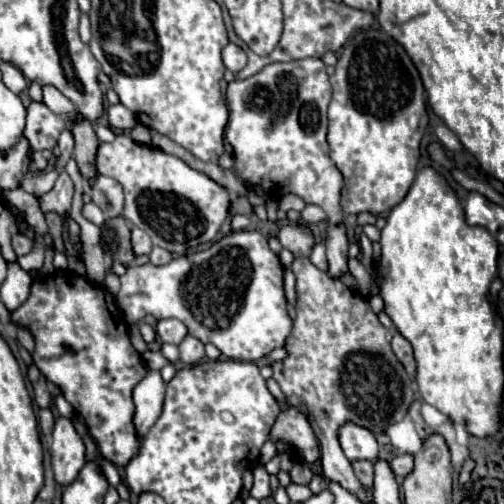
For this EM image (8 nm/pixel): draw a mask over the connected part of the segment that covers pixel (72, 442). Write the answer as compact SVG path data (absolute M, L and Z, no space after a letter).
M68 418L56 420L52 438L54 438L54 442L52 442L52 470L54 470L56 482L60 486L68 486L72 480L76 480L78 472L86 464L86 460L84 460L86 448Z

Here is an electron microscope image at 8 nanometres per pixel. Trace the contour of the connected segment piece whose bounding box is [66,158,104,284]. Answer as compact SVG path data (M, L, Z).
M74 158L68 160L66 164L66 172L70 174L72 182L74 182L74 202L72 202L72 210L70 210L70 218L78 222L80 226L80 242L82 242L82 254L84 254L84 264L86 264L86 276L92 278L96 284L104 282L104 252L100 246L100 228L90 224L84 216L82 216L82 176L78 172L78 166L74 162Z

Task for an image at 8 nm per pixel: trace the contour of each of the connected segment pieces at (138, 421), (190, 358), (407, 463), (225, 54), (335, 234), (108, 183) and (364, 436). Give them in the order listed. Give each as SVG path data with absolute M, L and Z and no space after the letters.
M148 370L146 378L136 384L132 392L134 400L134 428L138 438L144 438L146 432L156 424L162 412L162 402L164 402L164 380L160 372Z
M186 336L182 342L180 342L180 360L188 366L194 366L198 362L204 360L204 344L194 338L194 336Z
M398 454L392 458L390 468L396 476L406 476L408 472L412 472L412 464L414 464L414 460L410 454Z
M228 44L224 50L222 50L222 60L224 60L224 66L228 70L232 70L234 74L240 72L246 64L246 54L242 48L238 48L236 44Z
M328 224L326 230L326 254L328 254L328 274L332 278L342 276L348 272L348 234L344 224Z
M98 176L92 184L92 202L104 212L106 218L116 218L124 208L122 184L110 176Z
M344 424L344 428L340 428L340 446L350 462L356 460L374 462L380 452L374 434L368 432L366 428L358 428L356 424Z

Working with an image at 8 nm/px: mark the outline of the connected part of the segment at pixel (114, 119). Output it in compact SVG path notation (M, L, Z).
M122 104L108 108L108 120L110 120L110 126L116 130L132 130L136 126L134 112L124 108Z

